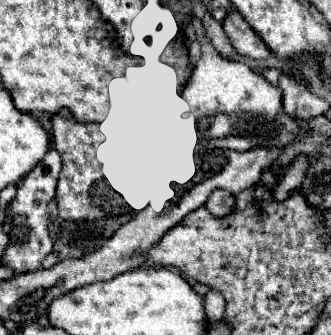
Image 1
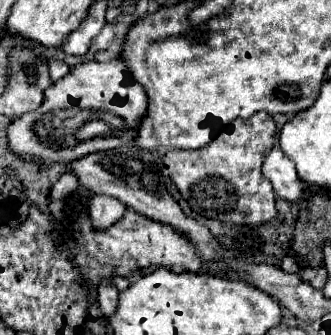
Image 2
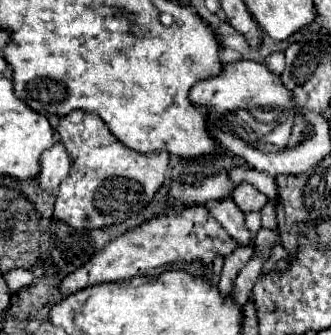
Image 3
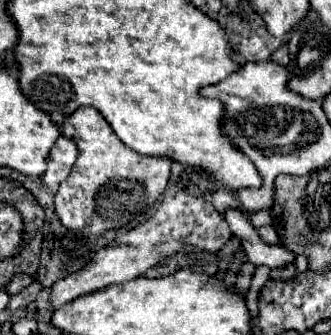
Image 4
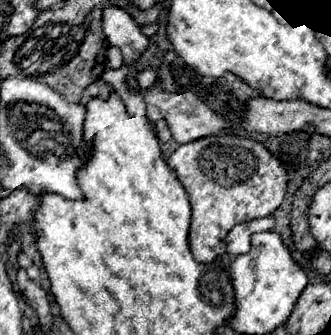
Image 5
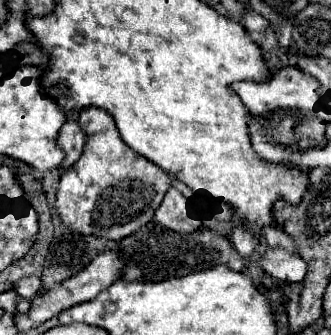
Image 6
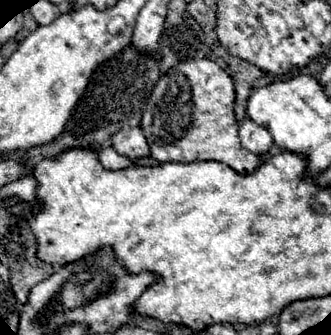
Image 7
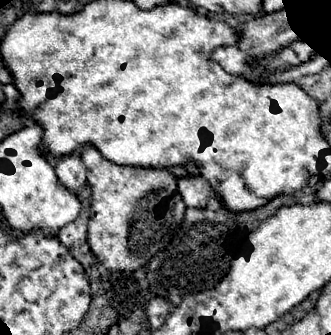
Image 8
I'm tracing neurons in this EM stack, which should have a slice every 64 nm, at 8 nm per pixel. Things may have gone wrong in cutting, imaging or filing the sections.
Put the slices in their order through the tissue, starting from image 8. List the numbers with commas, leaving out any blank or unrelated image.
8, 7, 6, 5, 4, 3, 2, 1

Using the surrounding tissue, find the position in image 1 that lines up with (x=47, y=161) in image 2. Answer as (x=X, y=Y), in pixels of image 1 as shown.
(x=283, y=161)

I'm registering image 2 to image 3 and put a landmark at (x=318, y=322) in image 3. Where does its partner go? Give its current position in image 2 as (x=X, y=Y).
(x=12, y=322)

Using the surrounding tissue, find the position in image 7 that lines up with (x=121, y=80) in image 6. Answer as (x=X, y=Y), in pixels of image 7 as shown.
(x=257, y=204)

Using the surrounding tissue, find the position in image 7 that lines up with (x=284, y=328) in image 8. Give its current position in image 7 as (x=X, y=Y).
(x=20, y=31)

